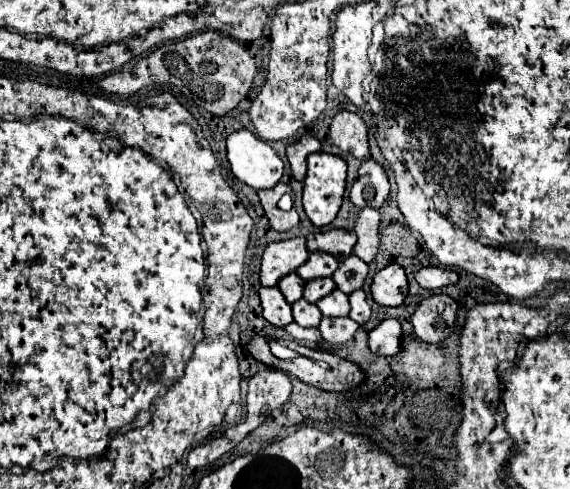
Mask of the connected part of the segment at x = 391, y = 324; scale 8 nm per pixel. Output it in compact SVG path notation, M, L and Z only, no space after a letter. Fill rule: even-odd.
M386 318L368 334L368 344L370 350L378 356L394 356L400 352L400 338L400 322L396 318Z

